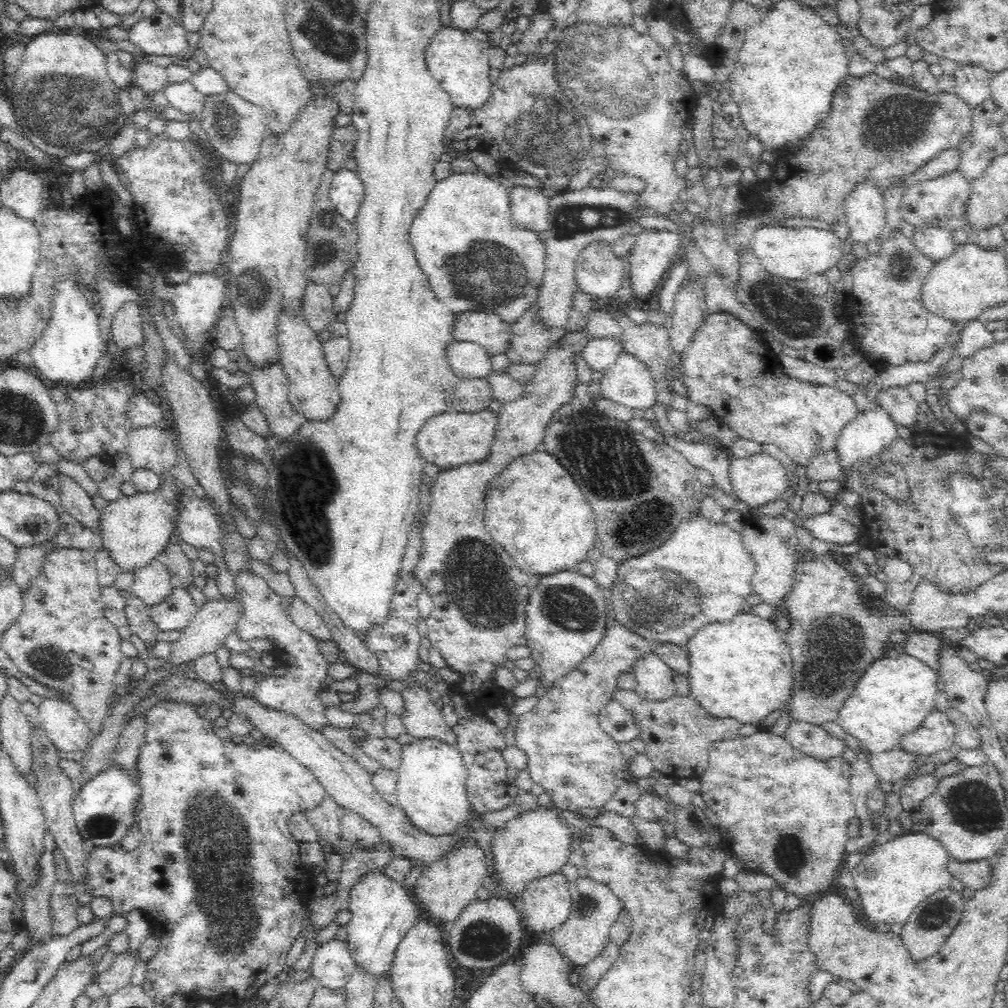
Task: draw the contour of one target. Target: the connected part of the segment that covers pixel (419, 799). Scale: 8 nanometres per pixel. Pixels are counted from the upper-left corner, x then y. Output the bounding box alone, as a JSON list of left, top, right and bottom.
[395,736,478,835]

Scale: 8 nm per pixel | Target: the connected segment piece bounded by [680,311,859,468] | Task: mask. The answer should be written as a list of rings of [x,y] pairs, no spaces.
[[[720,311],[706,316],[700,330],[694,334],[688,347],[680,352],[686,371],[683,384],[694,402],[710,405],[713,414],[738,432],[738,436],[761,446],[773,443],[798,465],[808,468],[812,457],[836,447],[842,429],[859,413],[853,396],[837,386],[812,385],[792,380],[780,368],[778,355],[766,348],[754,331],[736,320],[730,313]]]

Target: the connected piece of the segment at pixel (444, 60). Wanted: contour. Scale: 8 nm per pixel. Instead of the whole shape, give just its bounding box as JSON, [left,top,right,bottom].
[425,27,491,108]

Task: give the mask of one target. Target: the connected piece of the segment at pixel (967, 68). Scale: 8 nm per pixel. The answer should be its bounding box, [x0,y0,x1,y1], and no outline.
[952,64,995,106]

